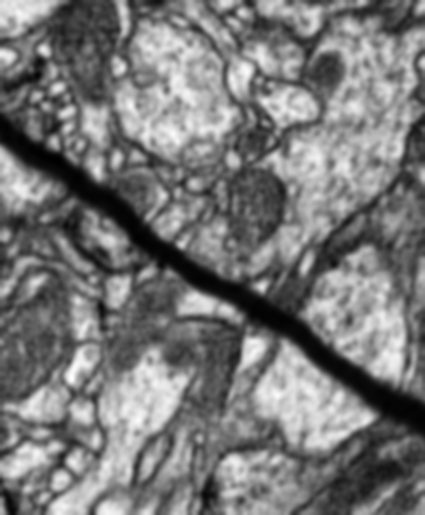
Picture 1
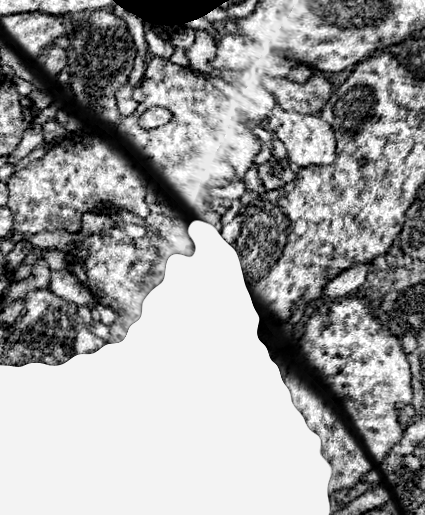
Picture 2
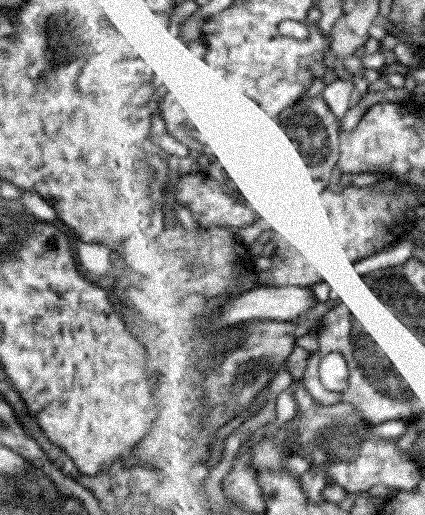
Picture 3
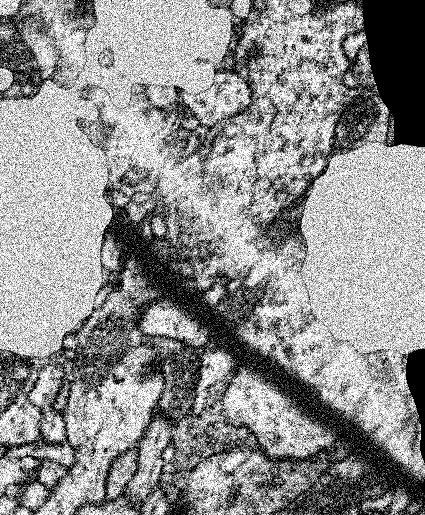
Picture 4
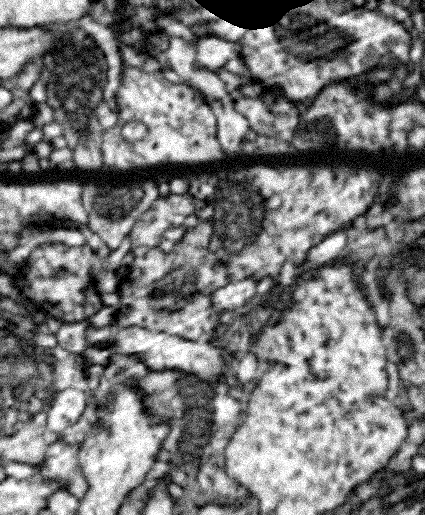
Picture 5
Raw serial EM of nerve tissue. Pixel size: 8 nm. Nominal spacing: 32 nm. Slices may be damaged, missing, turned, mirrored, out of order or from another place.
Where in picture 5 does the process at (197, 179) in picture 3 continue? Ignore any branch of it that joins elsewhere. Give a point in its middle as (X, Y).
(169, 212)

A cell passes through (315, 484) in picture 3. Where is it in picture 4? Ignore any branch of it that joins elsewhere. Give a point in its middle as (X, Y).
(50, 474)

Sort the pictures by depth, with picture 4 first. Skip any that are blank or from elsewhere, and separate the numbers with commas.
4, 1, 5, 2, 3

